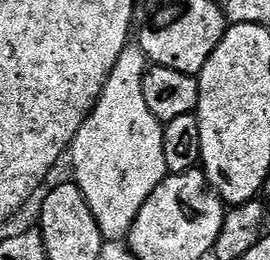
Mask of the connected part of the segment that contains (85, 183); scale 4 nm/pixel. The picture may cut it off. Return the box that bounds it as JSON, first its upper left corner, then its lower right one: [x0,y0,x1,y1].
[72,50,169,241]

